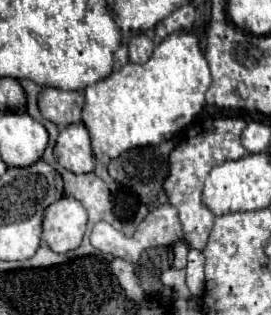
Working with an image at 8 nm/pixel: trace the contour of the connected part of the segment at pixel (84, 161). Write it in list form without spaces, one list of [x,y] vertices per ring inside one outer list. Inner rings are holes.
[[[81,122],[65,126],[57,136],[53,156],[59,166],[75,174],[91,172],[95,168],[95,158],[91,152],[91,140],[87,128]]]

